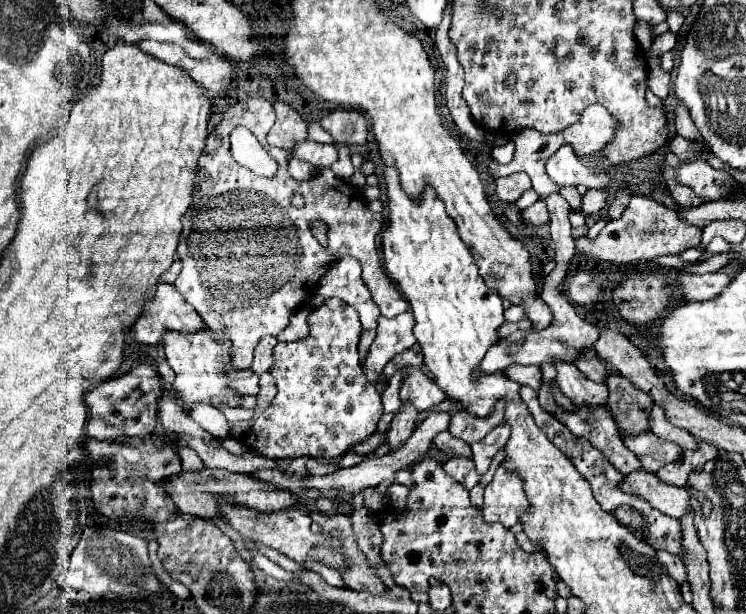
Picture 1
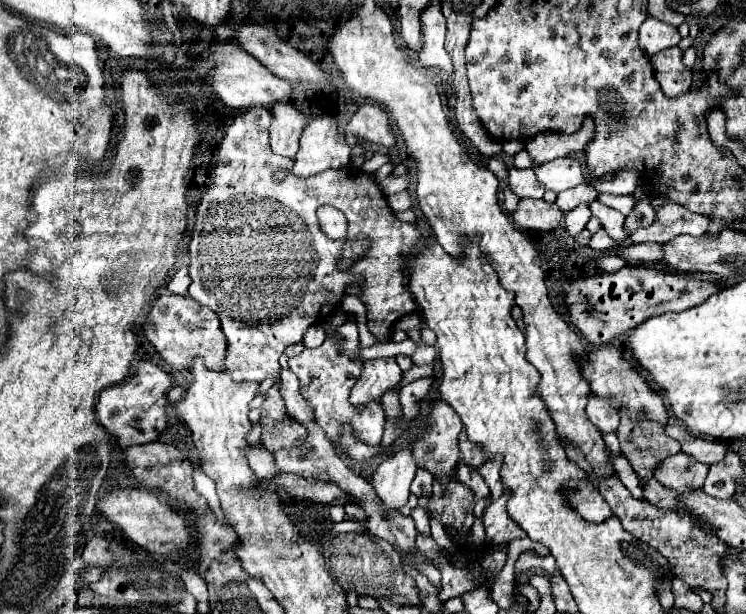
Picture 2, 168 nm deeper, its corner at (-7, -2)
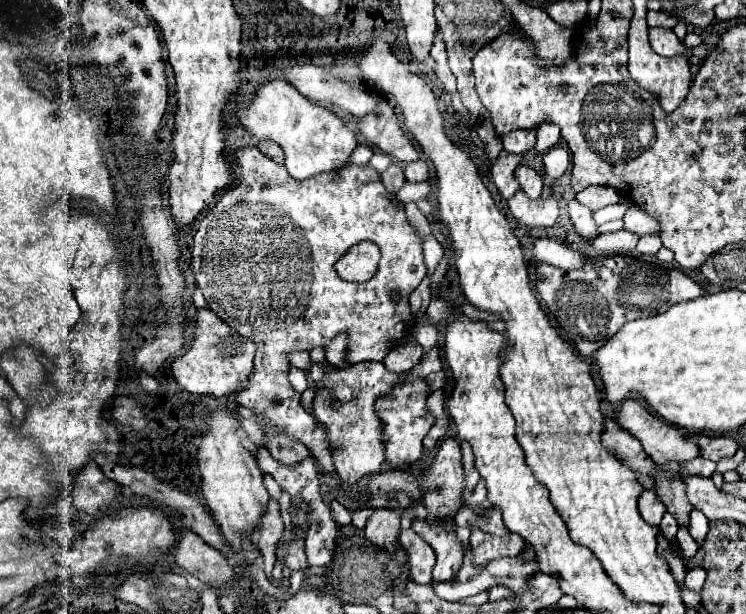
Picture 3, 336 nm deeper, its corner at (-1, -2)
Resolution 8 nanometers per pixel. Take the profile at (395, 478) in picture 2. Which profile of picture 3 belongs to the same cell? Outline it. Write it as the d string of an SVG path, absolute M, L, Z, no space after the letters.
M378 508L366 524L366 540L392 554L394 540L400 534L400 508Z

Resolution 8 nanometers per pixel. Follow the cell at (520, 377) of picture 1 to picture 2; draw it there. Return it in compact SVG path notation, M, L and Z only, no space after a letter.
M614 454L614 468L618 468L618 478L622 480L622 484L624 484L630 492L634 492L634 494L638 494L638 496L642 498L640 478L638 478L638 474L632 470L630 462L628 462L622 454Z

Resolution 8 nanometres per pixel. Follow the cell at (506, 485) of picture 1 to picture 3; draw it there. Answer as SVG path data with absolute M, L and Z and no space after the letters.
M472 528L470 546L472 546L472 564L486 566L488 562L498 560L498 558L516 556L522 550L524 540L518 534L492 536L492 534L482 532L480 528Z

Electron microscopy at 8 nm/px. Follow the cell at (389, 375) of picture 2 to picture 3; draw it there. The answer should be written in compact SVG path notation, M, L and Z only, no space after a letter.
M436 345L414 368L403 374L394 374L394 372L386 370L386 366L382 362L360 362L360 364L352 364L348 368L332 370L320 380L320 392L316 390L316 396L314 396L314 414L322 424L328 426L328 440L332 440L332 444L336 448L334 450L334 464L336 464L336 472L342 480L336 500L344 508L348 508L350 514L364 508L370 498L368 490L354 490L352 486L362 476L380 472L382 462L384 462L384 444L380 442L382 424L376 418L374 402L382 394L390 392L390 388L396 382L400 382L403 375L428 376L440 370L442 370L442 360L440 360L439 348Z

